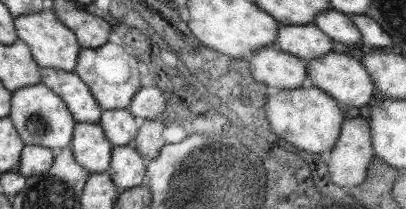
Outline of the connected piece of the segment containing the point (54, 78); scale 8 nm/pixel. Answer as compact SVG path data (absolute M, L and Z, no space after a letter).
M40 68L39 80L65 103L74 121L98 122L102 110L74 71Z

